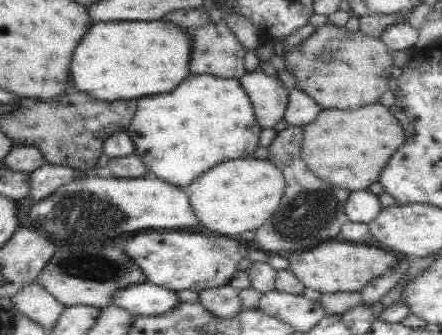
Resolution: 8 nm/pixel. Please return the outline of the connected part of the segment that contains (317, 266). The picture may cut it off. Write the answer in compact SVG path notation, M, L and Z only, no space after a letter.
M330 240L306 252L292 252L288 256L289 270L310 290L318 290L321 294L335 292L358 292L374 277L380 276L390 267L399 263L398 254L380 247L365 246L363 243Z

